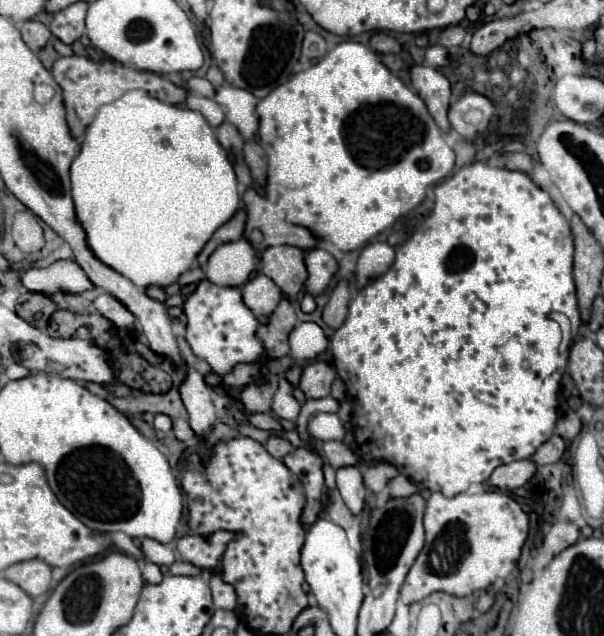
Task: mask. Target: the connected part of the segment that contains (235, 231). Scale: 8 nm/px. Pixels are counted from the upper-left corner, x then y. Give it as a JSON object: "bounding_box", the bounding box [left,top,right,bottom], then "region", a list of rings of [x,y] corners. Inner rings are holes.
{"bounding_box":[199,209,245,265],"region":[[[239,209],[233,219],[229,219],[223,227],[219,227],[215,231],[215,235],[207,241],[207,245],[203,247],[203,251],[199,253],[199,265],[205,265],[209,255],[221,245],[221,243],[231,243],[231,241],[237,241],[243,237],[243,229],[245,229],[245,211]]]}

